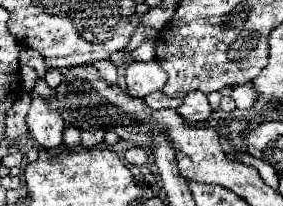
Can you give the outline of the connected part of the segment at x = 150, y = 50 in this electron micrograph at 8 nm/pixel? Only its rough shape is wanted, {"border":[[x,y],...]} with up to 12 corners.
{"border":[[143,42],[129,60],[155,60],[155,42]]}

